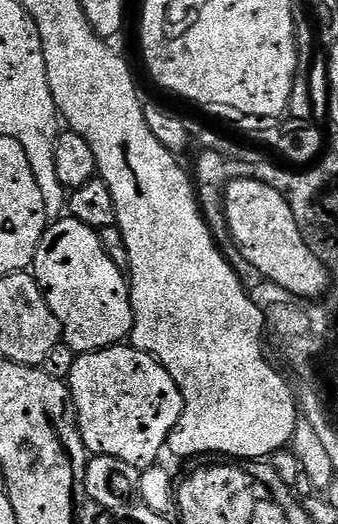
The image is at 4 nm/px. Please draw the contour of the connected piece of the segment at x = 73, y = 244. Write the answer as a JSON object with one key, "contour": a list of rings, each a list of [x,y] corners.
{"contour":[[[69,218],[53,221],[40,238],[32,275],[60,322],[62,340],[75,354],[113,348],[129,337],[134,328],[130,285],[123,269],[108,258],[95,229]]]}

